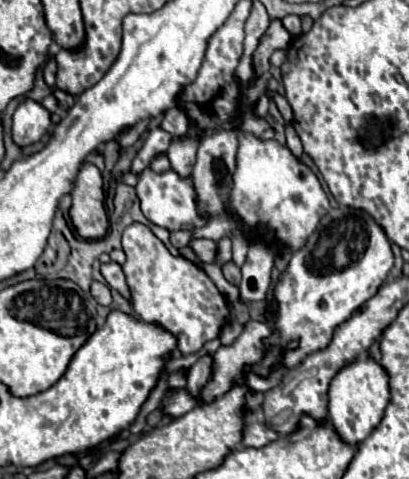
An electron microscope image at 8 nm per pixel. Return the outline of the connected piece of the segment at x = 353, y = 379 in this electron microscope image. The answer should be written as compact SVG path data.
M364 358L364 360L356 360L356 362L348 364L346 368L342 368L334 376L334 380L330 384L330 392L328 392L330 424L332 424L334 432L338 434L338 438L342 438L342 442L346 442L350 446L358 446L362 440L366 440L370 436L370 432L382 420L388 400L390 400L388 376L378 362L374 362L372 358Z

